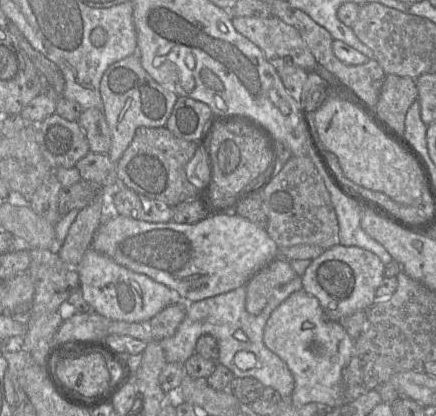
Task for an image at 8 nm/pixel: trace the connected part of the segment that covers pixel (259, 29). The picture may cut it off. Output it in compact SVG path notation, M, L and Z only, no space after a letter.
M232 17L236 31L251 40L263 52L265 58L275 67L278 74L284 66L298 66L307 72L312 72L318 65L313 54L307 47L300 33L278 17Z

